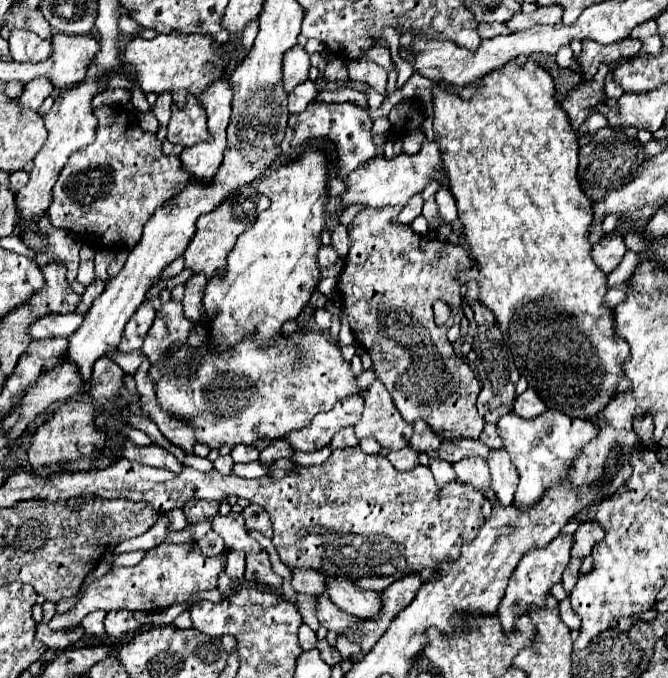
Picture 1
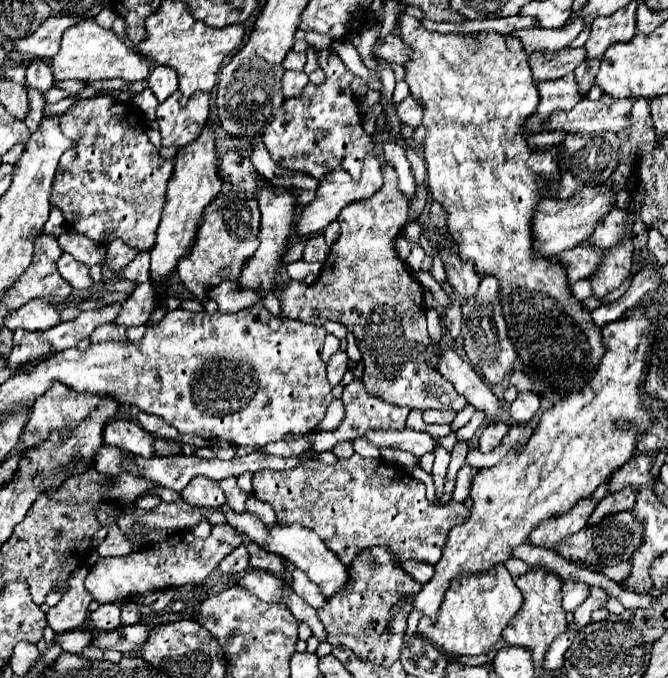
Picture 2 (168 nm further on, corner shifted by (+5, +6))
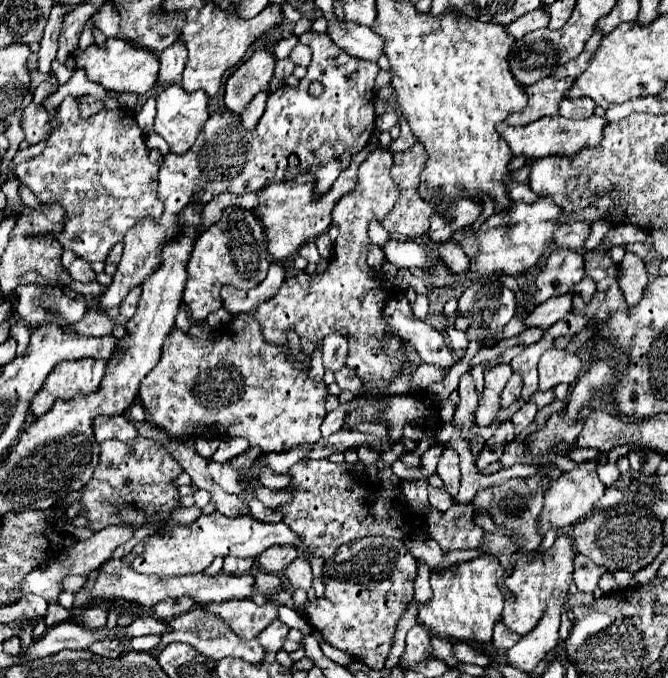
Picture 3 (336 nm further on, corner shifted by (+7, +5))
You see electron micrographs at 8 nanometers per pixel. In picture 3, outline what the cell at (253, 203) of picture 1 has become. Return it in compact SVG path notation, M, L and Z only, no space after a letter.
M227 207L221 219L205 229L195 243L193 255L187 263L187 283L183 291L183 301L189 307L191 319L195 323L205 321L205 317L221 307L219 287L233 285L237 289L249 289L259 285L269 269L267 261L267 241L265 229L253 211L243 207Z

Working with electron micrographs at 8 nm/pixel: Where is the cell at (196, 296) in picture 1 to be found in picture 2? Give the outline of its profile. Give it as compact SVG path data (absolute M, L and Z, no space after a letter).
M223 280L209 292L209 298L219 304L219 312L229 314L257 304L259 294L249 288L241 288L235 280Z

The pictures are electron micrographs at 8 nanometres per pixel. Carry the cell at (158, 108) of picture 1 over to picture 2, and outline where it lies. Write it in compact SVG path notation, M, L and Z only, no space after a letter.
M155 66L147 84L157 100L163 102L177 90L177 72L171 66Z

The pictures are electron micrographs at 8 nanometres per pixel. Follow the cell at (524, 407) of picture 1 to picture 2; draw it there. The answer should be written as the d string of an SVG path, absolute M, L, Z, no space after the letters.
M519 392L517 400L511 404L511 418L515 422L529 422L539 410L539 396L533 392Z

